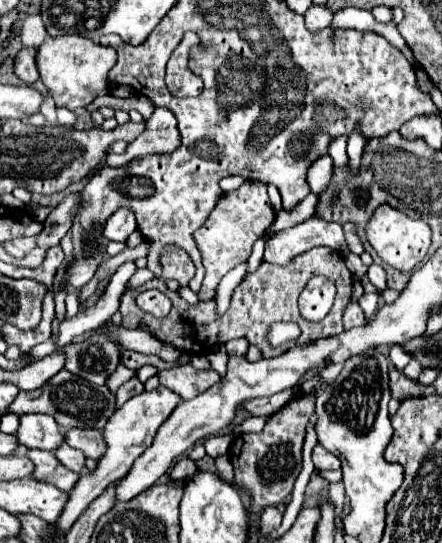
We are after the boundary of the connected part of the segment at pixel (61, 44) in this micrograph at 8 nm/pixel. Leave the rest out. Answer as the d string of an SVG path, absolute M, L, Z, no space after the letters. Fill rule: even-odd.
M79 35L47 37L35 55L35 63L43 85L55 99L57 107L67 107L69 111L87 107L97 95L105 93L107 75L115 65L115 61L117 61L117 55L111 47L97 45L95 41Z

